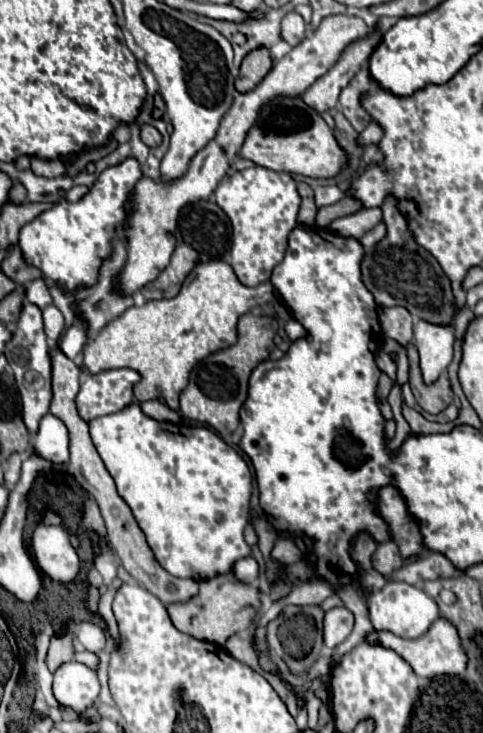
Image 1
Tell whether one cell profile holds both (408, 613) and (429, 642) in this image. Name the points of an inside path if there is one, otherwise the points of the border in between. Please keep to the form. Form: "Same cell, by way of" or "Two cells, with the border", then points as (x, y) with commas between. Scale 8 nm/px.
Two cells, with the border (374, 630), (390, 631), (390, 633), (404, 639), (417, 639), (422, 637), (424, 633), (427, 633), (432, 623), (441, 616)

